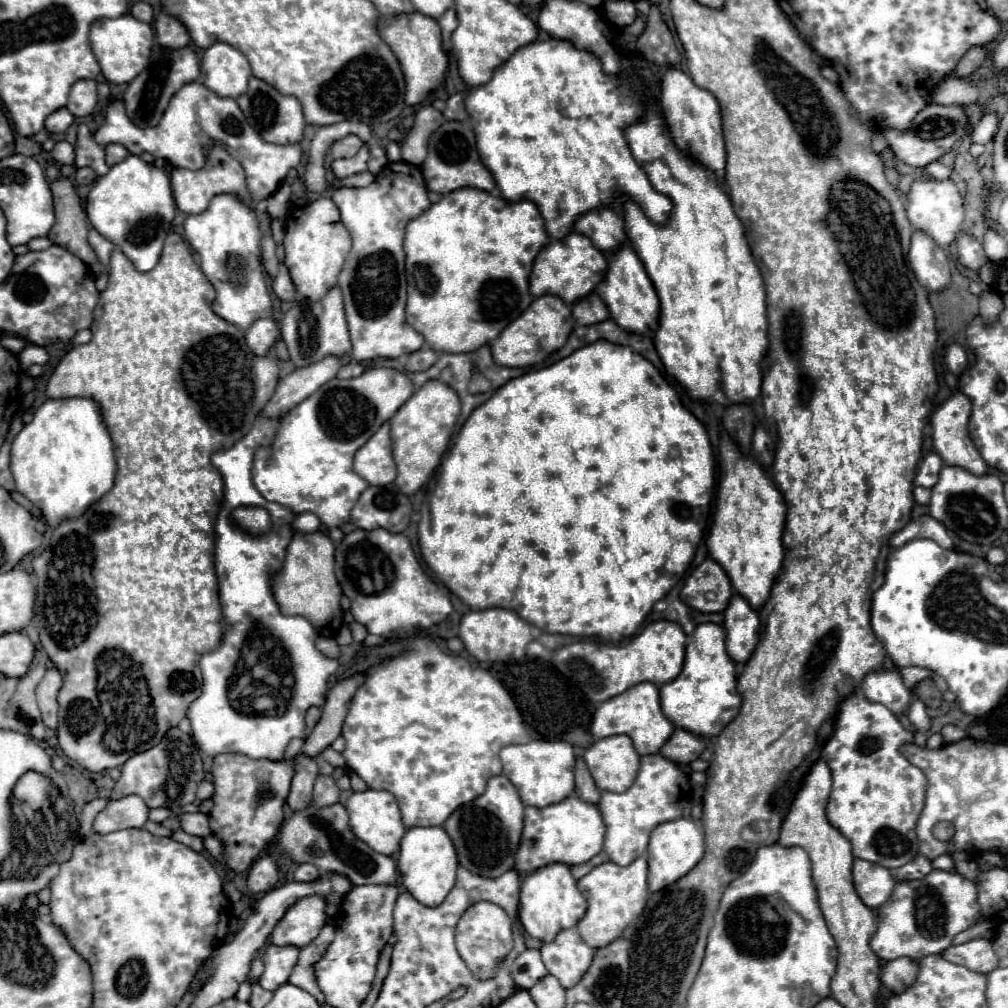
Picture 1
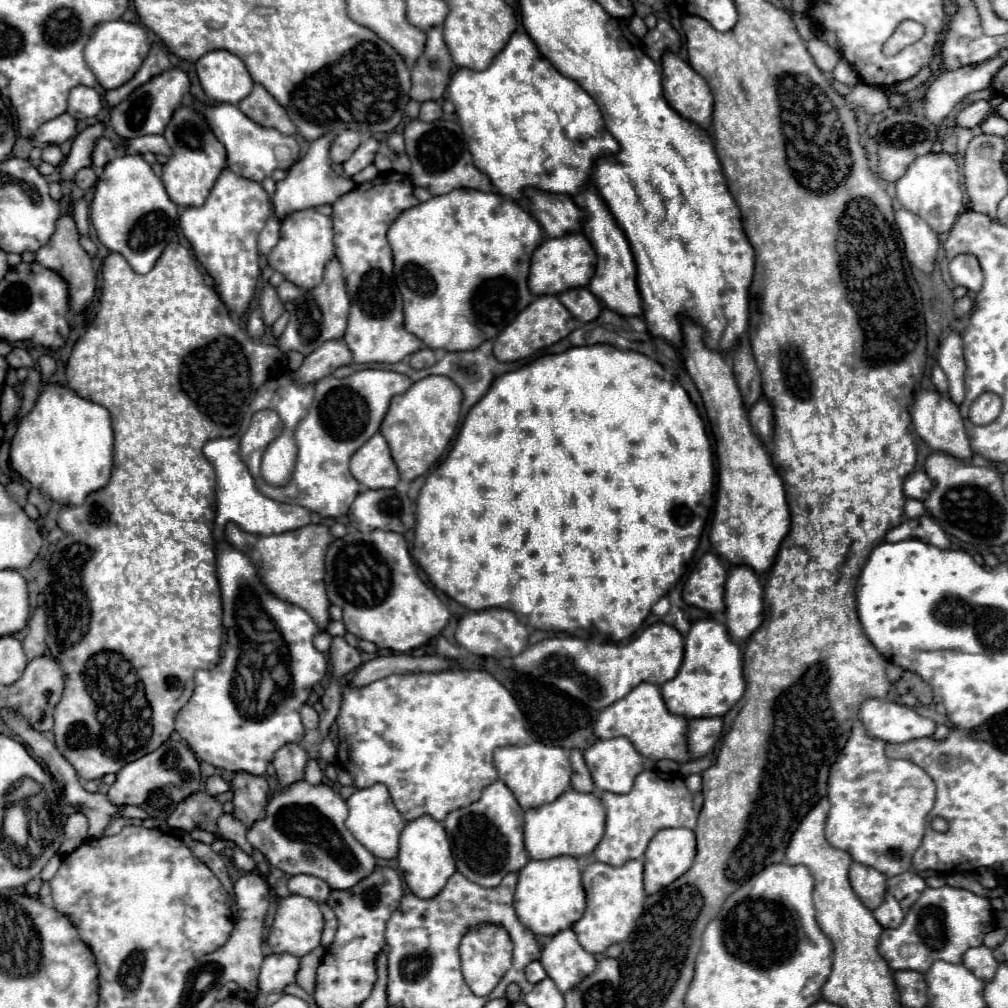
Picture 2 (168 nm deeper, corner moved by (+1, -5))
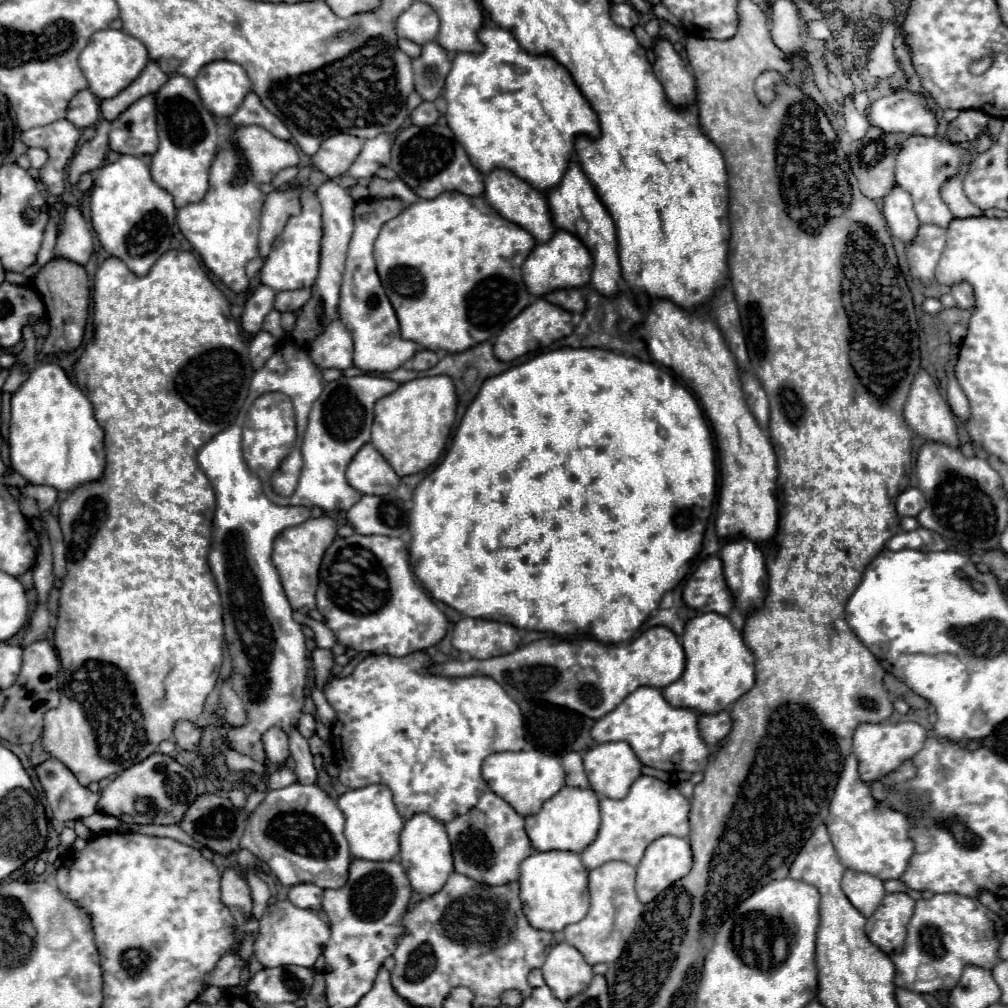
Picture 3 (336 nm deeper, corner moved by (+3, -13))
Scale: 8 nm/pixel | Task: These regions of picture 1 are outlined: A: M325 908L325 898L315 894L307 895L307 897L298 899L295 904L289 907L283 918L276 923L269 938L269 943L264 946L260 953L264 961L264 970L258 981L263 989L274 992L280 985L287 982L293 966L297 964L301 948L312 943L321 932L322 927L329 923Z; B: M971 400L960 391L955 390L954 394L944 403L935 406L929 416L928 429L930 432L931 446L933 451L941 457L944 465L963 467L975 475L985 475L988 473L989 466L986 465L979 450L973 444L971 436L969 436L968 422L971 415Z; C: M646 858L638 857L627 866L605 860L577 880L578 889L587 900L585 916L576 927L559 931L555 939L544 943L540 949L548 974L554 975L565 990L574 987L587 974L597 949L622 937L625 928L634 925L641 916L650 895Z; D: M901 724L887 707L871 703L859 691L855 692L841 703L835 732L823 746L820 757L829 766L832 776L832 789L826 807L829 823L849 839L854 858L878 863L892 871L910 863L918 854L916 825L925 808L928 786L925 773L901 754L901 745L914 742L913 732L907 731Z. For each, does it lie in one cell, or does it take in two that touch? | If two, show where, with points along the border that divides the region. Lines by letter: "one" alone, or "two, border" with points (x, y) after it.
A: two, border (269, 943), (291, 945), (299, 950)
B: one
C: two, border (576, 927), (580, 937), (589, 946), (596, 949)
D: one

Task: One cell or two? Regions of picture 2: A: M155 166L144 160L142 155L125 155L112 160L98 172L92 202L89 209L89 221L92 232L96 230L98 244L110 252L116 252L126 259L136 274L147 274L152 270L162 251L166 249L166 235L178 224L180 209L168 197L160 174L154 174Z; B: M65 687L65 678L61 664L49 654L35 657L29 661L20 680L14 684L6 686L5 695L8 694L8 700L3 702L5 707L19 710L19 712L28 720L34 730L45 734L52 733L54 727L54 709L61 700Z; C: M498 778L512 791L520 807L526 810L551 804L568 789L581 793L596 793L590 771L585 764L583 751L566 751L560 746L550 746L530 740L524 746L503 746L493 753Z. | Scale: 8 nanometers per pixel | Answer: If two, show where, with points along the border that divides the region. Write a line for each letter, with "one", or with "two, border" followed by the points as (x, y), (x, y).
A: one
B: one
C: two, border (569, 751), (568, 759), (572, 772), (570, 779), (571, 788)

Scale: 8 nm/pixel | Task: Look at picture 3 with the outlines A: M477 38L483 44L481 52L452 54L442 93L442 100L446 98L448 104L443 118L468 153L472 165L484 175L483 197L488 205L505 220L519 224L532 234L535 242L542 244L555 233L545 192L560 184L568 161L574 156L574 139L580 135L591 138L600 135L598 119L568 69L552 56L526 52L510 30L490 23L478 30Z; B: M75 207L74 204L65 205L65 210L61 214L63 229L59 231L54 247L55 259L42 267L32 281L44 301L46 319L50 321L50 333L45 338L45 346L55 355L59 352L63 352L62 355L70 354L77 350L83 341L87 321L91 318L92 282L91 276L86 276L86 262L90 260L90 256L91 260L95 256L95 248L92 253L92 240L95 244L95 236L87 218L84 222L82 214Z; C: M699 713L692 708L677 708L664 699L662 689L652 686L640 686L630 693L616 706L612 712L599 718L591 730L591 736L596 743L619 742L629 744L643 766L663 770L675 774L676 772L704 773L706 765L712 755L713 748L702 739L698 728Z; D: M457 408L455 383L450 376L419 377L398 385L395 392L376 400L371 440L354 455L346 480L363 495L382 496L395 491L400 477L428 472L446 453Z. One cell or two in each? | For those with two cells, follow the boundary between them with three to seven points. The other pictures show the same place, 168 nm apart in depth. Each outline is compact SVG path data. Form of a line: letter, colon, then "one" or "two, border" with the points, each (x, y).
A: two, border (484, 175), (496, 167), (507, 168), (544, 193)
B: two, border (55, 257), (62, 256), (85, 266)
C: one
D: two, border (369, 442), (385, 460), (399, 477)

